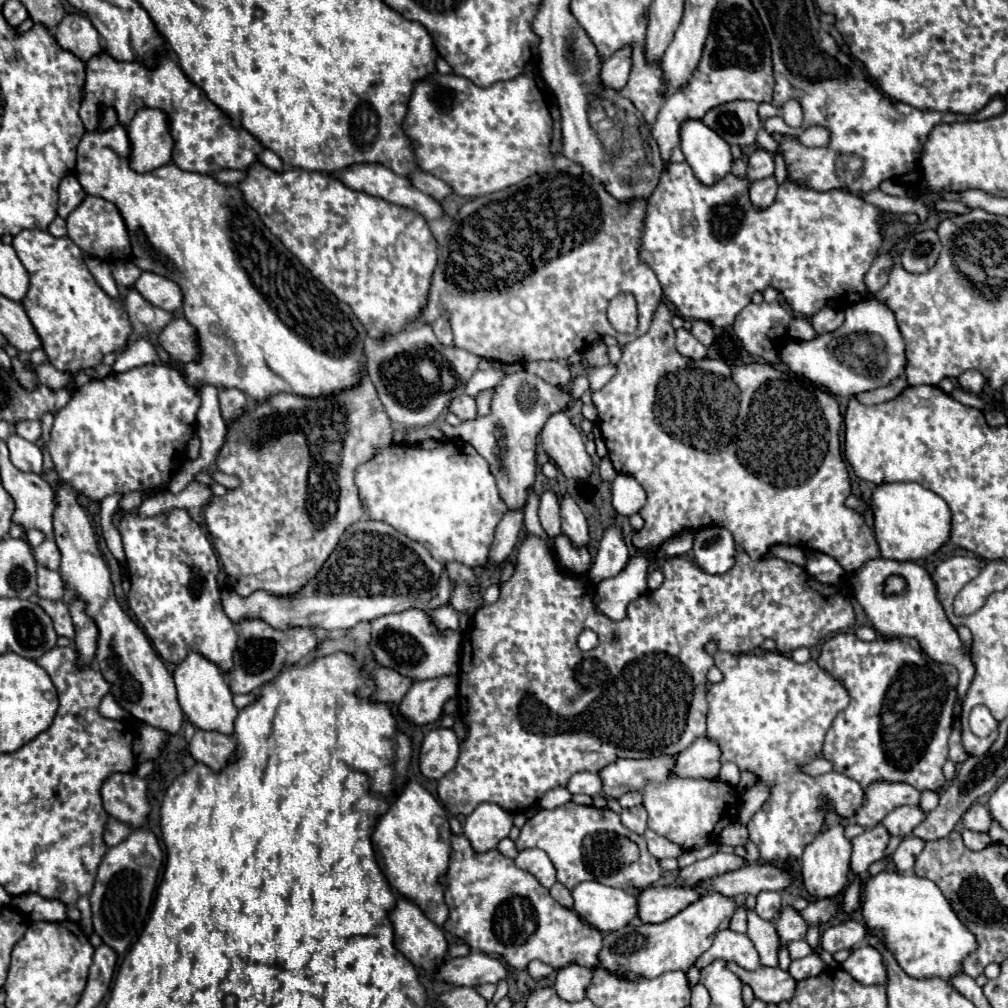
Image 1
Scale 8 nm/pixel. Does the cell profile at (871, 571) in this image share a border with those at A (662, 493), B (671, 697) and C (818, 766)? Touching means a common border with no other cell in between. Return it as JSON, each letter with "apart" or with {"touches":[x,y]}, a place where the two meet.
{"A":{"touches":[863,565]},"B":{"touches":[850,586]},"C":"apart"}

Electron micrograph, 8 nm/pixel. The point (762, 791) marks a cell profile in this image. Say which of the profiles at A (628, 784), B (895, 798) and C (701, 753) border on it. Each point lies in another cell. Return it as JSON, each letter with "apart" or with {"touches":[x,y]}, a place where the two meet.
{"A":{"touches":[737,808]},"B":"apart","C":"apart"}

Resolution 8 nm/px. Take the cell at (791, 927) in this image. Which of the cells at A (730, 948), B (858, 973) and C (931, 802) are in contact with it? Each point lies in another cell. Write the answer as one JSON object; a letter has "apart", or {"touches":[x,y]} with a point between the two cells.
{"A":"apart","B":"apart","C":"apart"}

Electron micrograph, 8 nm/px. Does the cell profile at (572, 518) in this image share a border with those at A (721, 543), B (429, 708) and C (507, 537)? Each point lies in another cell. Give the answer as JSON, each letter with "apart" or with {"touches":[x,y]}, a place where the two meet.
{"A":"apart","B":"apart","C":"apart"}

